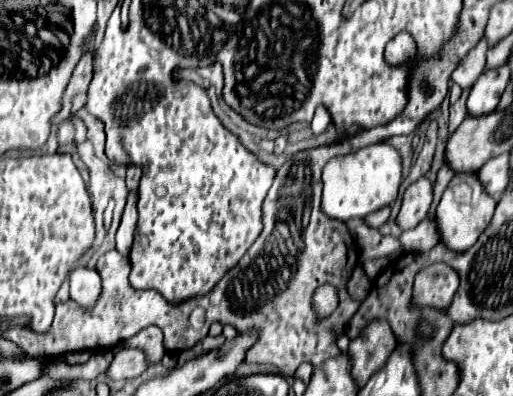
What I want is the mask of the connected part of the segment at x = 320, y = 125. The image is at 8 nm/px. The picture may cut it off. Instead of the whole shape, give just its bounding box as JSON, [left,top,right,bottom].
[312,107,332,135]

